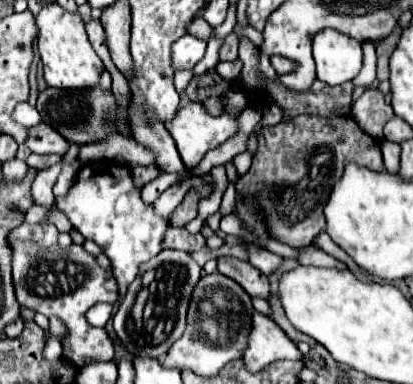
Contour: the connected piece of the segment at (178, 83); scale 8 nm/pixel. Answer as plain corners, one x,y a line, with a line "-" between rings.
178,71
178,73
174,75
174,87
176,87
176,91
178,91
178,93
184,93
184,89
186,89
188,83
190,83
190,79
192,79
192,71

